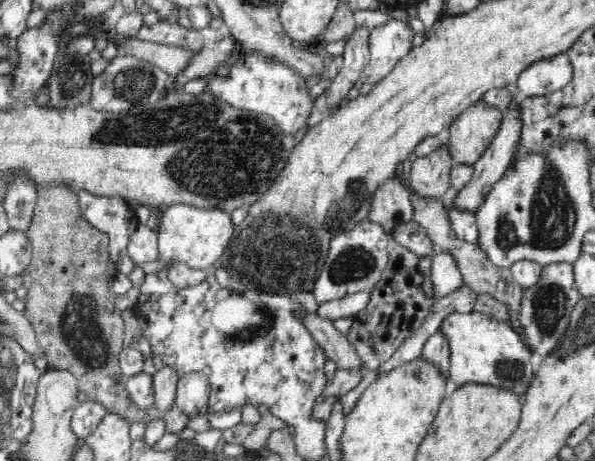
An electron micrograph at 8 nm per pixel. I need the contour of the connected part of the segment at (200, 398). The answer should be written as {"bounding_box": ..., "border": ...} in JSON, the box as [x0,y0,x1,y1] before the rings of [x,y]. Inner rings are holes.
{"bounding_box":[174,371,211,415],"border":[[[202,371],[187,372],[179,376],[174,405],[187,415],[199,412],[210,401],[211,384]]]}

